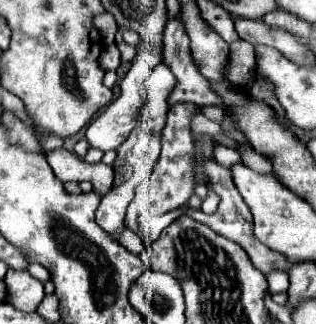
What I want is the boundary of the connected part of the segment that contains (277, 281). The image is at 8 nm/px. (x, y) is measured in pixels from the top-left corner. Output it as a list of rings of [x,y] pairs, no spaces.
[[[277,269],[277,271],[273,271],[273,273],[267,275],[267,283],[269,283],[271,295],[281,293],[281,291],[287,291],[289,289],[289,273]]]

